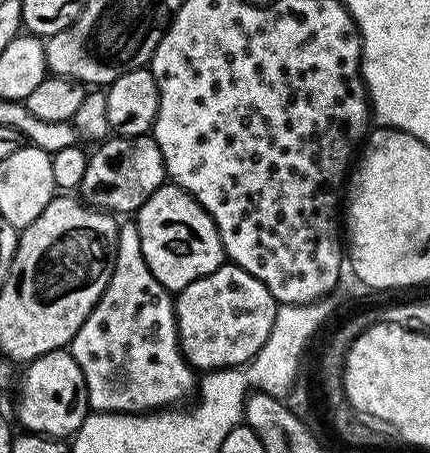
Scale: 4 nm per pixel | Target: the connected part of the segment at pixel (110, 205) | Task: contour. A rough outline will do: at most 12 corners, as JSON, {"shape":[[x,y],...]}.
{"shape":[[151,135],[89,153],[80,200],[133,215],[166,184]]}

